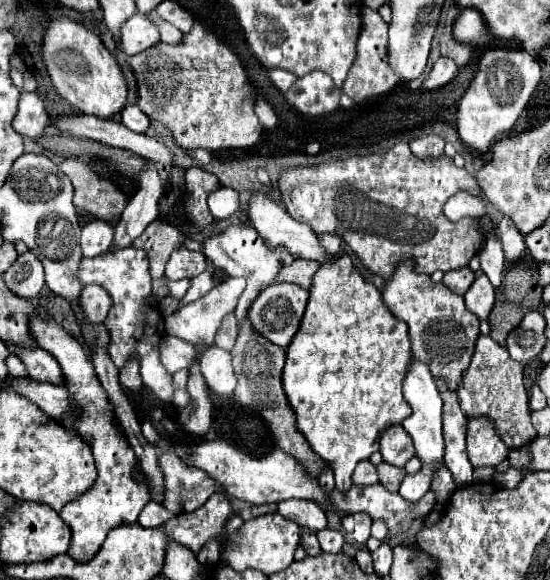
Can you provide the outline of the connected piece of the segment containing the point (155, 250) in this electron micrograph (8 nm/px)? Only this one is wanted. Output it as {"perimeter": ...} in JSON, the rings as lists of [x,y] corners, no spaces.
{"perimeter":[[[155,219],[153,223],[149,223],[149,227],[143,231],[143,235],[139,235],[133,241],[133,247],[145,249],[149,255],[153,295],[157,295],[157,299],[163,299],[169,295],[169,289],[165,285],[165,263],[167,263],[171,251],[175,251],[177,247],[183,247],[183,243],[189,237],[191,235],[185,233],[181,227],[167,225],[167,223]]]}

